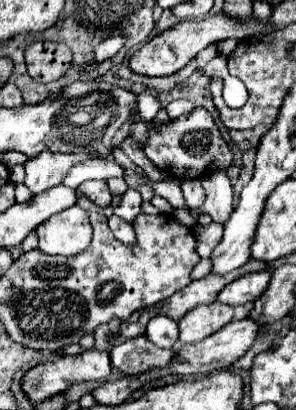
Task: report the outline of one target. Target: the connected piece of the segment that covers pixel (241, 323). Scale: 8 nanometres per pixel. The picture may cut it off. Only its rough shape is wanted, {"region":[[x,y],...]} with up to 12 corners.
{"region":[[253,320],[229,322],[177,352],[167,374],[205,376],[229,368],[255,342]]}

